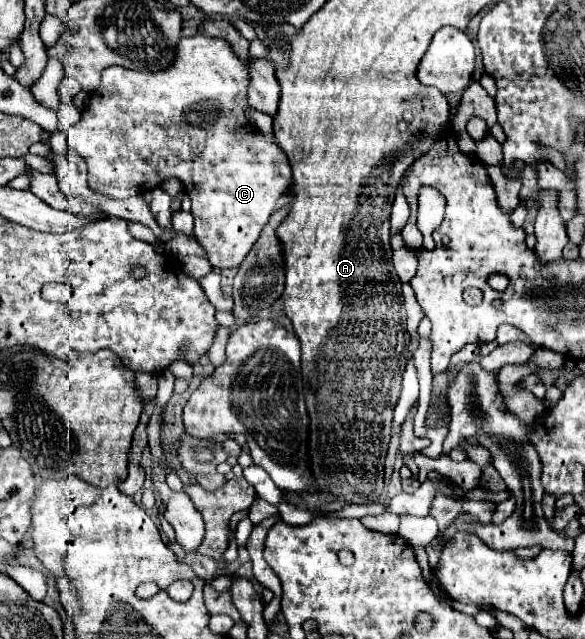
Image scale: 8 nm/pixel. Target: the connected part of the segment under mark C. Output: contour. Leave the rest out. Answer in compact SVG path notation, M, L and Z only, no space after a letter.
M206 35L182 37L180 43L178 43L178 55L174 59L174 65L168 71L148 73L148 71L132 71L132 69L124 69L124 67L108 67L108 69L104 69L102 71L102 85L90 95L90 107L82 113L80 121L66 131L68 147L76 149L84 157L84 161L88 165L88 183L90 183L92 191L110 195L114 199L126 199L126 197L144 195L144 193L156 189L162 183L162 179L178 177L184 183L184 193L190 193L190 199L192 199L194 235L196 235L198 243L206 249L210 265L218 267L218 269L230 269L230 267L238 267L242 263L246 253L252 249L252 245L260 237L262 227L266 225L270 215L276 211L278 199L284 197L292 189L292 171L290 171L290 163L286 161L286 155L278 149L276 143L270 143L268 139L264 139L264 135L260 135L260 131L256 127L252 127L248 117L246 117L246 109L250 107L248 101L246 101L248 73L250 73L248 65L244 65L236 57L236 53L234 53L230 43L218 41L218 39L206 37Z

